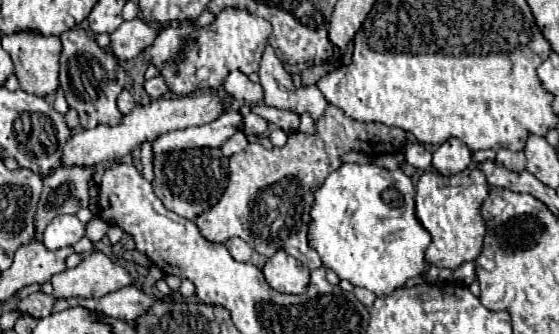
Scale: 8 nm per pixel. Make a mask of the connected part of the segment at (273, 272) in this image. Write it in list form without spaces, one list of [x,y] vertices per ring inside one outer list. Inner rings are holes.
[[[276,251],[270,259],[266,259],[262,273],[272,289],[288,295],[304,293],[310,283],[308,267],[304,267],[296,257],[288,255],[286,251]]]

